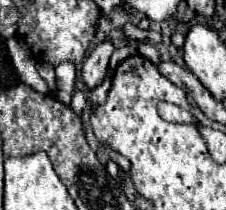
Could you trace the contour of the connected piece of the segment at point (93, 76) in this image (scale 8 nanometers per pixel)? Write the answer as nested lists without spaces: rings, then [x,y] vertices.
[[[104,42],[104,44],[98,44],[88,54],[88,58],[80,70],[80,80],[86,84],[88,90],[94,90],[96,86],[100,86],[104,82],[104,76],[108,70],[108,60],[110,60],[112,52],[114,52],[114,46]]]

